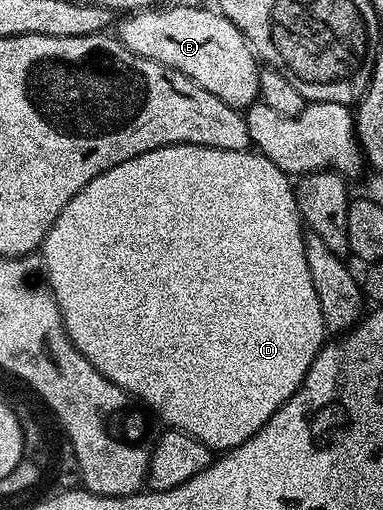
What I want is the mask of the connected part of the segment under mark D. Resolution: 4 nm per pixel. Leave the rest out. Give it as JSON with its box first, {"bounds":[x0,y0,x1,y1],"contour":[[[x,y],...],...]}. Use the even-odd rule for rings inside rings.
{"bounds":[40,144,328,453],"contour":[[[166,144],[136,158],[128,158],[128,162],[120,162],[120,166],[112,166],[112,170],[104,170],[104,174],[92,178],[92,182],[88,182],[88,186],[84,186],[84,190],[80,190],[64,210],[60,210],[60,218],[52,222],[42,241],[40,260],[44,265],[44,279],[58,303],[62,325],[76,350],[80,350],[80,354],[84,354],[84,358],[104,374],[104,378],[116,382],[116,386],[123,388],[151,413],[154,411],[166,426],[223,453],[248,442],[248,438],[259,432],[272,414],[276,414],[276,410],[296,394],[298,387],[306,381],[316,354],[327,343],[328,331],[305,257],[306,235],[291,177],[261,152]]]}

